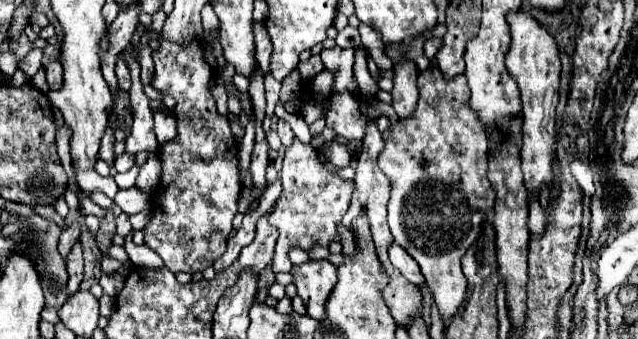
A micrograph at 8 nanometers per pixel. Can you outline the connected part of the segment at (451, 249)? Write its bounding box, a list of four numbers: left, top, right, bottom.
[378,68,490,320]

